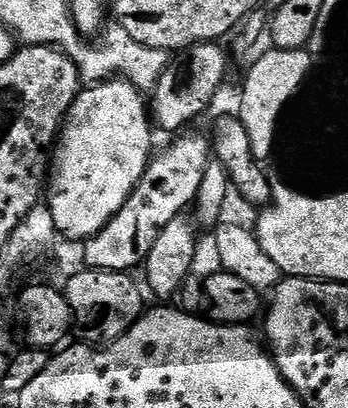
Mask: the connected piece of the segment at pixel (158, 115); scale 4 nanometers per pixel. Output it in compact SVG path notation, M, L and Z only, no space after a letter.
M200 42L197 46L190 46L170 61L151 91L152 121L165 130L184 131L188 122L195 121L212 104L213 97L220 92L221 85L225 82L225 73L228 70L229 58L221 44Z

